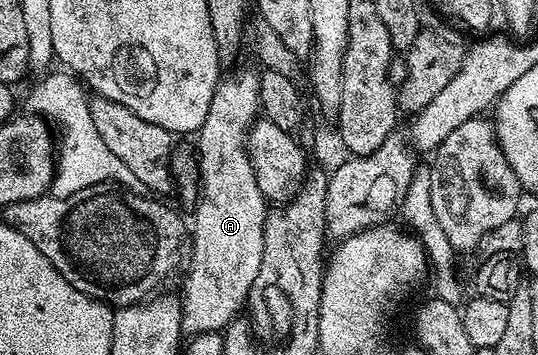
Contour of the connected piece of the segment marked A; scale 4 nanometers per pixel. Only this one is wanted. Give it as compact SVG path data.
M239 68L217 84L210 114L195 137L198 199L196 221L190 224L192 261L180 302L180 330L188 338L203 332L223 333L245 307L254 278L258 278L258 266L262 266L266 201L258 190L246 147L248 130L260 112L260 77L257 69Z

